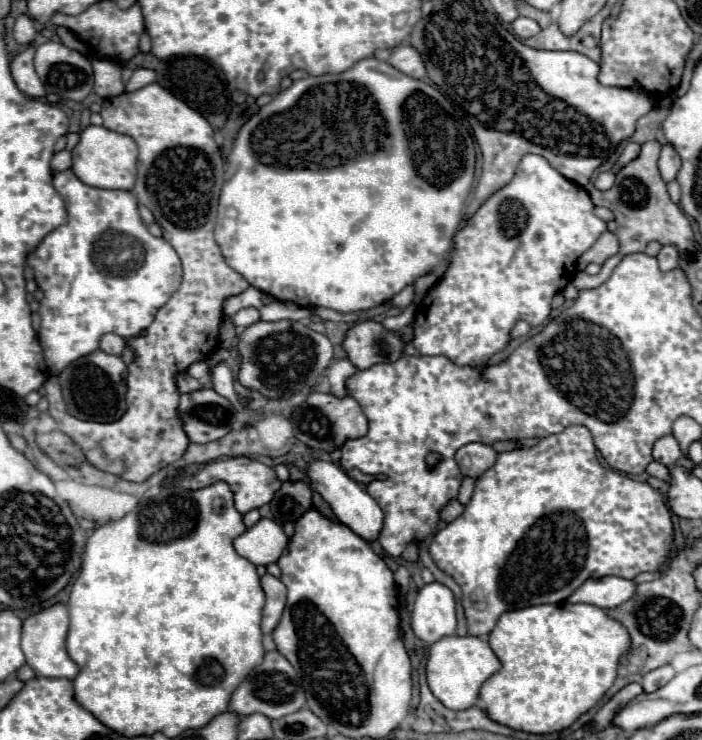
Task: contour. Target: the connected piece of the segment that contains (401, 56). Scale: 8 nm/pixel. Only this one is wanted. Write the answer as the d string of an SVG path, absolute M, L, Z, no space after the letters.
M409 44L393 48L393 52L389 56L389 64L411 78L425 78L427 76L427 70L423 66L423 60L419 58L419 52Z

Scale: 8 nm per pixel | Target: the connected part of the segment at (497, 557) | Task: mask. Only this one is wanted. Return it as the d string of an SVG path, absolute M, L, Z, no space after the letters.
M569 426L561 434L547 436L531 448L515 448L511 452L501 452L497 456L497 462L475 480L475 492L473 492L469 504L465 506L463 514L433 536L431 546L429 546L429 556L445 574L453 576L453 580L461 586L469 634L471 636L483 636L483 634L489 634L493 630L497 618L503 612L527 608L527 606L537 606L537 604L563 602L573 590L577 590L589 578L603 578L603 576L633 578L641 572L657 572L659 568L665 566L665 562L669 558L671 538L673 538L673 522L671 522L669 508L667 508L661 492L653 490L647 482L637 482L637 480L631 480L629 476L623 476L623 474L611 470L611 468L605 468L597 460L597 448L593 444L591 432L585 426Z

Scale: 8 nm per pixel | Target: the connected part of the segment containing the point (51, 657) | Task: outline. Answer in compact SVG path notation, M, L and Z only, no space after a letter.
M53 604L45 610L39 610L23 620L23 632L21 632L21 648L25 654L27 664L35 670L37 676L45 678L69 678L73 680L79 672L79 666L69 658L65 648L69 628L69 612L65 604Z

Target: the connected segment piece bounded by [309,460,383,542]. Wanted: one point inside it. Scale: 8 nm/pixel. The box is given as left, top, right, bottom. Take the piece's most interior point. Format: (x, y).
(353, 507)

